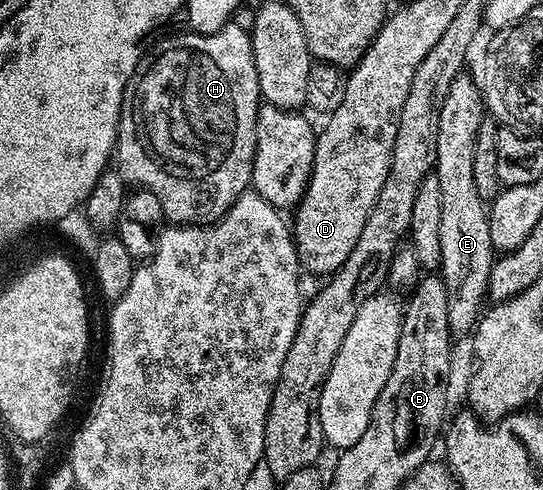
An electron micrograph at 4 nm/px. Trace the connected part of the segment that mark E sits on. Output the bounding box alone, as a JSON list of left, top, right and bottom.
[434,74,494,333]

